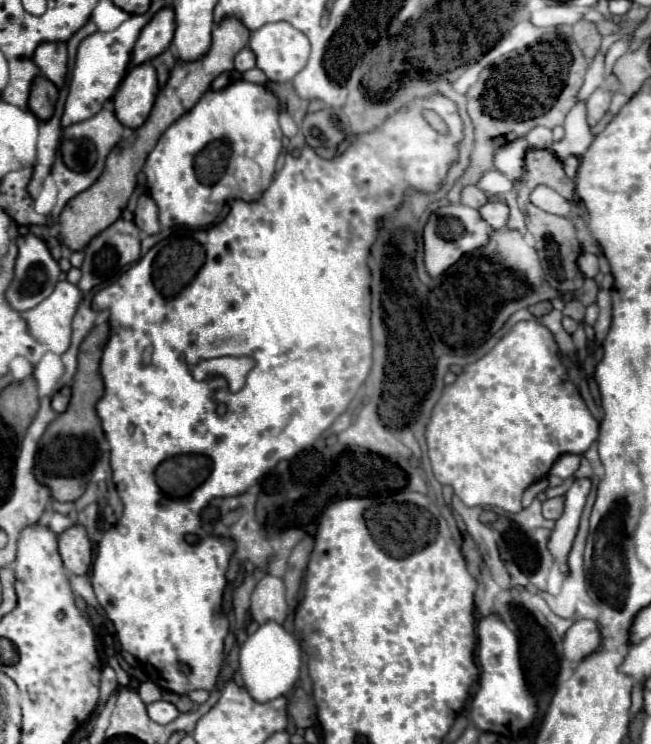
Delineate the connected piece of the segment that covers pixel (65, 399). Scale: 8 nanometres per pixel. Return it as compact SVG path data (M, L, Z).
M62 388L62 390L58 390L58 392L54 394L54 398L52 398L52 408L54 408L56 412L64 412L66 406L68 406L68 402L70 402L70 388Z

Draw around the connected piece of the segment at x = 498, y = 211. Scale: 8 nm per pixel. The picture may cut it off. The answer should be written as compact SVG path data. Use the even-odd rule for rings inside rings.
M486 202L480 210L480 216L494 228L504 228L506 220L508 220L508 206L502 202Z

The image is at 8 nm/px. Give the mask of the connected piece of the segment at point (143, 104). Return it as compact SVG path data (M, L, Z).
M148 62L134 66L114 96L118 120L134 130L142 126L154 106L156 92L158 92L156 70Z

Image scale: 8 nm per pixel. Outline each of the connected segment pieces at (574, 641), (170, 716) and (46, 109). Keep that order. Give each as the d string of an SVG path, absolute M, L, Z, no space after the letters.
M578 620L566 632L564 656L570 662L580 662L602 648L602 636L596 620Z
M160 700L160 702L154 702L154 704L148 704L148 716L158 724L170 724L172 720L176 720L180 716L180 712L174 704Z
M36 76L32 90L30 90L30 100L28 100L28 108L40 118L40 120L48 120L50 112L54 112L54 104L58 100L58 88L44 76Z

